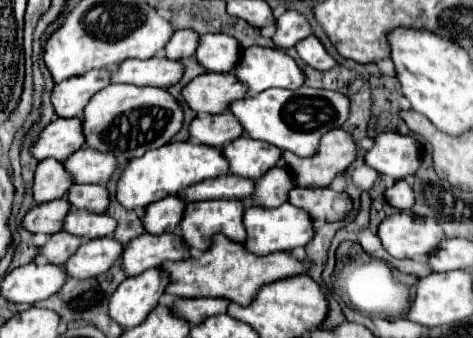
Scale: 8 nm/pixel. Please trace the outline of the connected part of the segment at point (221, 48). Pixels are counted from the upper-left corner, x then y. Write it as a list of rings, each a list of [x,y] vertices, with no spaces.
[[[201,35],[199,49],[195,53],[197,61],[207,71],[227,73],[233,71],[241,57],[241,43],[231,35]]]

